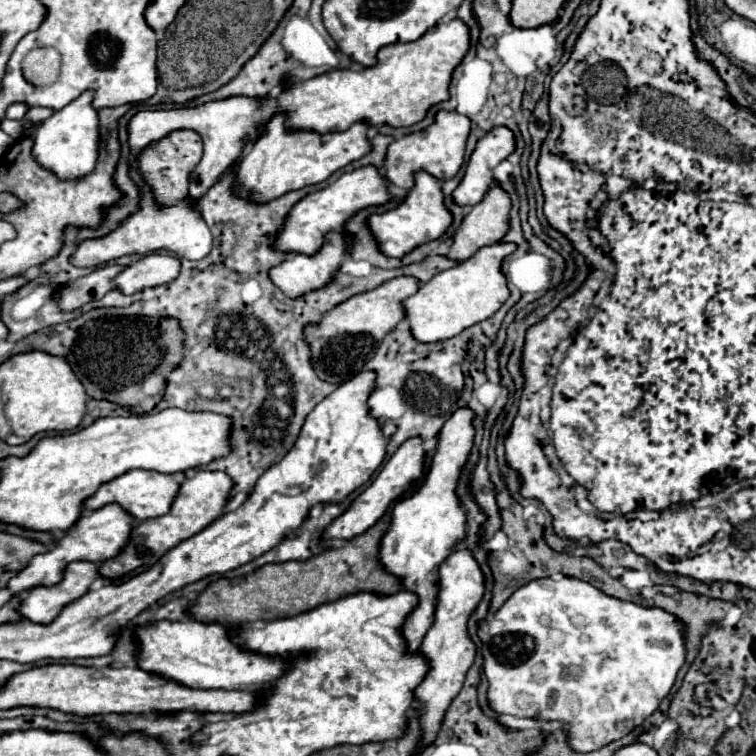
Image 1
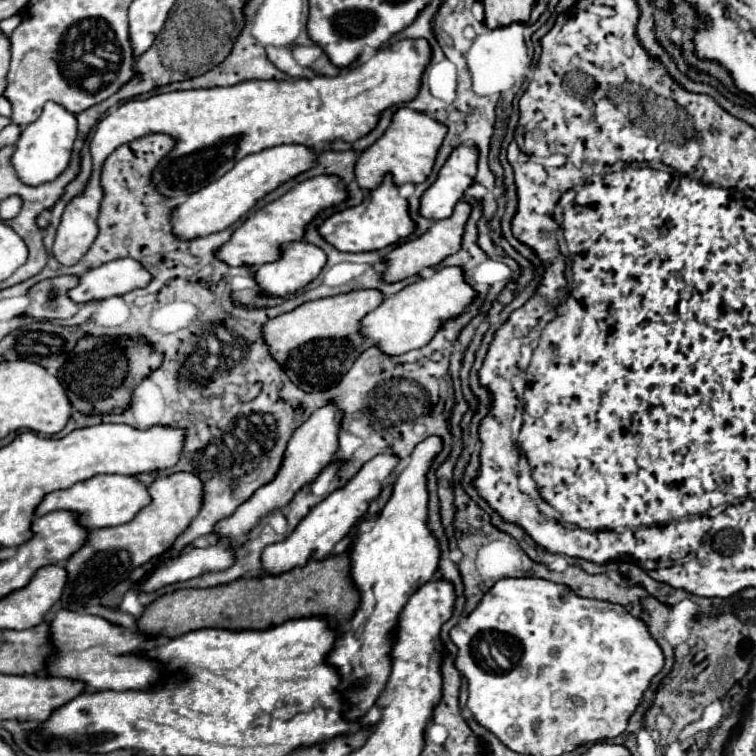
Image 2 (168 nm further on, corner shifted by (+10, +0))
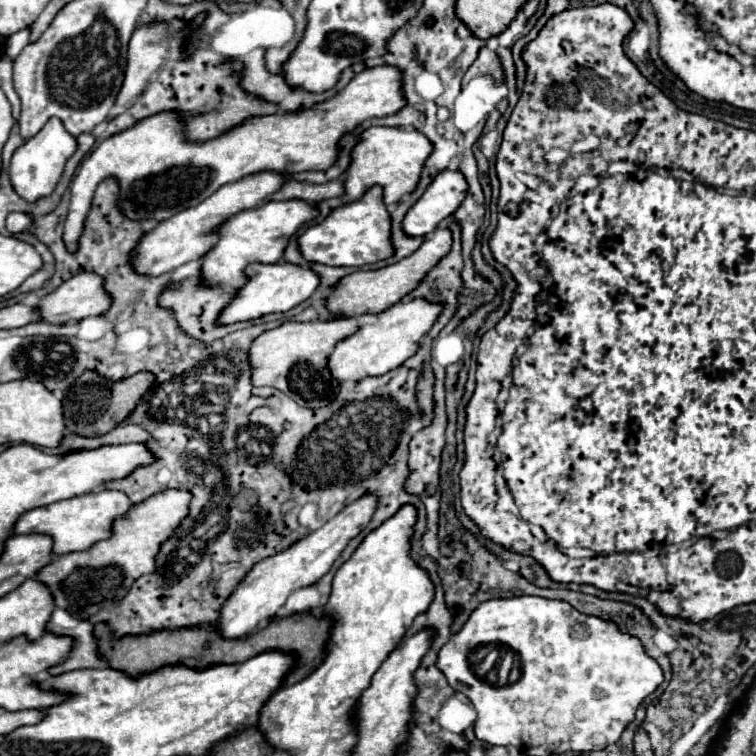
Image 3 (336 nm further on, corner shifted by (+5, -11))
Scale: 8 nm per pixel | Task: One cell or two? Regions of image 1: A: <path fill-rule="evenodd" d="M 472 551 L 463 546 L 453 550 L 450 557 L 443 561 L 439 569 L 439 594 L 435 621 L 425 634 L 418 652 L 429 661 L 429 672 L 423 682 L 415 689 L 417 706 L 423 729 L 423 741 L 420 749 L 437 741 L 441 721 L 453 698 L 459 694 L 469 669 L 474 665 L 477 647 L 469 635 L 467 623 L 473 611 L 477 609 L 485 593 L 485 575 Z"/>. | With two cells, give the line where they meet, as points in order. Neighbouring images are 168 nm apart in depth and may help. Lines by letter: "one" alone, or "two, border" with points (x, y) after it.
A: one

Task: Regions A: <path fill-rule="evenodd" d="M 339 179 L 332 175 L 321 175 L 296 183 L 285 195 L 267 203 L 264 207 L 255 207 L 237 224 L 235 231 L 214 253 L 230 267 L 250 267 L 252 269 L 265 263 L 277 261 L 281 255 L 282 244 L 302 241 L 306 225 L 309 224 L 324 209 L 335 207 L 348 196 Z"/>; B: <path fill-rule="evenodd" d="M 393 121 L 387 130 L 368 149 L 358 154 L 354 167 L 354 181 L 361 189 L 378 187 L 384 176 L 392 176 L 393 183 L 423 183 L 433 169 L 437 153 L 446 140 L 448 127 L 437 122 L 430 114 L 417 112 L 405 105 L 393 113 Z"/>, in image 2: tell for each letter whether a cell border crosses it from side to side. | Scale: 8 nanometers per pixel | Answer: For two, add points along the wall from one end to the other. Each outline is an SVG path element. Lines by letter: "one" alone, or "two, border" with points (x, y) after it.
A: one
B: one

